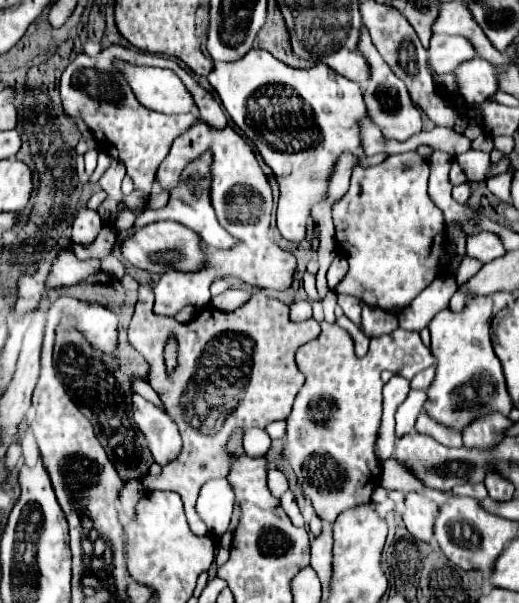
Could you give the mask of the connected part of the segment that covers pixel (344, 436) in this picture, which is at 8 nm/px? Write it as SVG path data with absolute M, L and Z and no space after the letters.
M325 320L321 322L320 326L321 332L318 338L308 342L306 346L302 346L302 348L298 350L298 354L296 354L298 366L302 368L302 372L304 372L304 376L306 376L306 382L304 382L304 388L296 394L292 414L286 418L286 436L284 436L284 452L282 452L282 456L284 456L284 462L290 464L292 472L296 474L296 480L298 480L298 484L302 486L302 494L312 502L316 514L318 514L324 522L334 524L334 520L338 518L340 512L344 512L344 510L348 510L348 508L356 508L356 506L360 506L360 504L370 504L370 502L372 502L372 492L376 490L376 486L378 486L378 482L380 482L382 466L380 466L380 460L376 458L376 452L374 452L374 444L376 444L378 430L380 430L380 422L382 422L382 386L384 386L384 384L382 384L380 374L382 374L384 370L390 370L392 374L400 374L400 376L408 378L408 380L412 380L418 372L422 372L422 370L426 370L428 366L432 366L432 364L436 362L436 358L434 358L432 350L422 344L418 332L408 332L408 330L402 330L402 328L396 328L396 330L390 332L390 334L382 334L382 336L370 338L370 350L368 350L368 354L366 354L364 358L358 358L358 356L354 354L354 340L352 340L352 336L350 336L346 330L331 330L331 324L328 324Z

